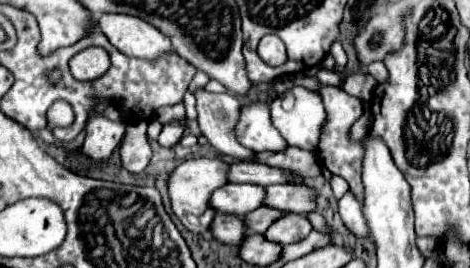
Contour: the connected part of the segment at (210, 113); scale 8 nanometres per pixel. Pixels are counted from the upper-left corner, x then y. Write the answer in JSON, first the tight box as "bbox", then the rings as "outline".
{"bbox":[196,89,256,161],"outline":[[[204,89],[196,91],[196,99],[198,125],[208,143],[222,155],[242,161],[256,161],[256,151],[242,147],[234,135],[234,127],[242,109],[240,101],[232,95],[206,93]]]}

